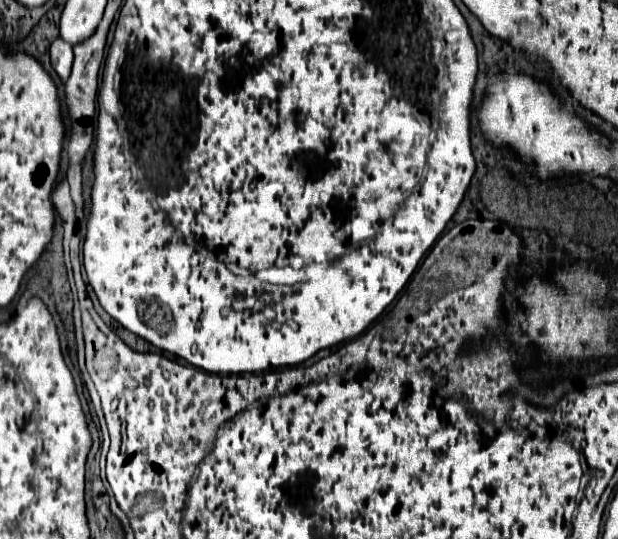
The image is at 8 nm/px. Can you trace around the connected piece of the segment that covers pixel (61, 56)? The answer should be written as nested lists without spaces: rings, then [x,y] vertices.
[[[57,37],[53,43],[51,43],[51,65],[53,69],[57,71],[57,75],[67,81],[69,73],[71,73],[71,67],[73,67],[73,47],[69,43],[65,43],[61,37]]]

